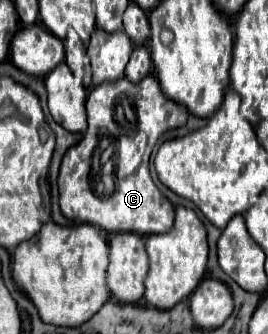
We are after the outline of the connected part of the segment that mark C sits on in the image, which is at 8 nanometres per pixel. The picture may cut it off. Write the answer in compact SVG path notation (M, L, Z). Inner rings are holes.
M151 75L139 83L123 77L95 87L87 97L87 131L61 163L61 213L75 223L93 223L111 235L121 231L137 235L167 233L173 227L175 209L157 191L149 175L149 160L157 139L169 129L183 127L187 117L183 105L163 97L157 79ZM117 113L127 113L127 129L119 123Z

